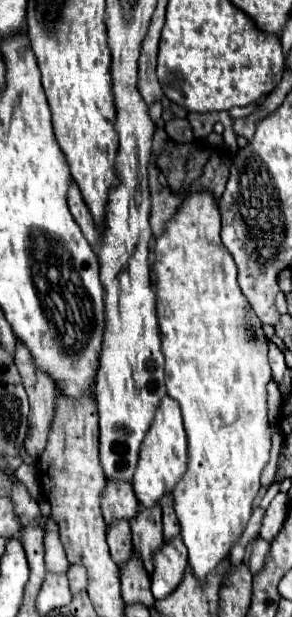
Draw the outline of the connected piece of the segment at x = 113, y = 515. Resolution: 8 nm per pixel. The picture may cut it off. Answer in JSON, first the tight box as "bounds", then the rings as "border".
{"bounds":[102,481,138,525],"border":[[[108,481],[106,491],[102,495],[102,511],[108,525],[116,525],[120,521],[132,521],[138,515],[138,499],[130,483],[112,483]]]}

